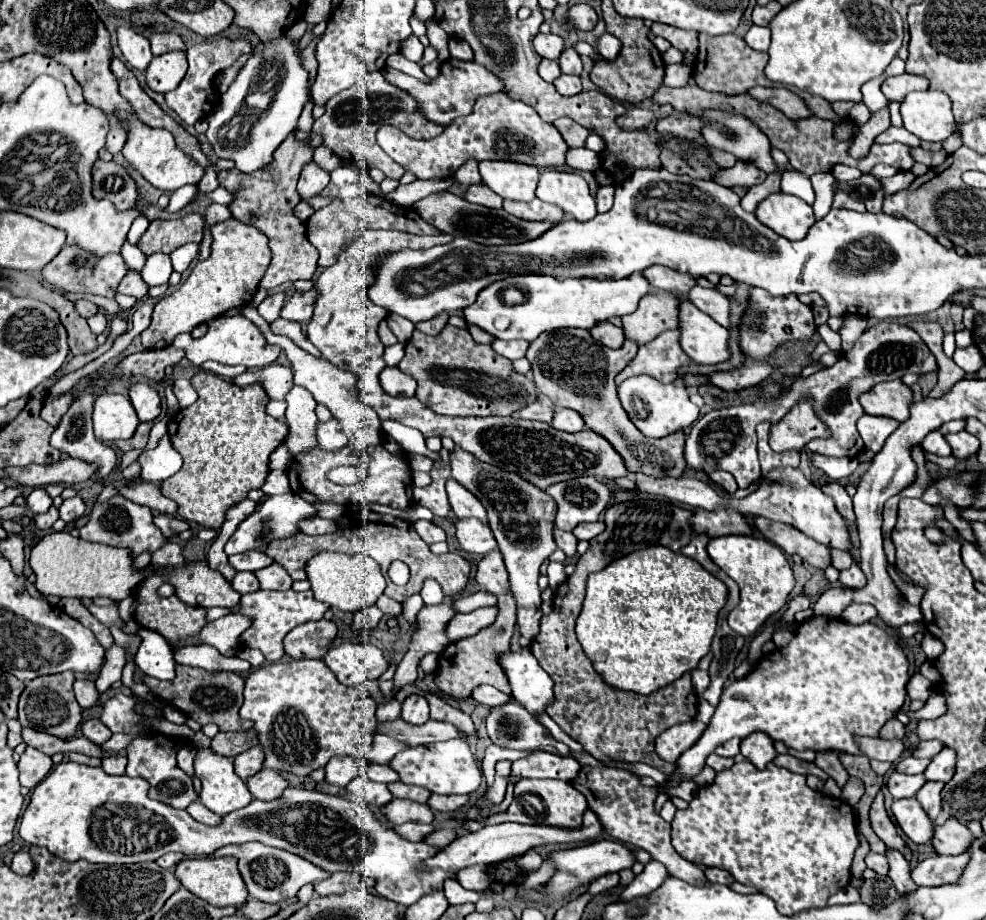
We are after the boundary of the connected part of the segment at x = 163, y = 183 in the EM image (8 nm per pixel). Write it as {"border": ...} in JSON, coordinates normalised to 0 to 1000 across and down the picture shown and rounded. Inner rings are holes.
{"border":[[[137,126],[129,128],[131,130],[131,143],[129,143],[129,157],[125,159],[125,170],[129,172],[129,176],[133,180],[137,180],[145,193],[149,198],[153,198],[157,204],[165,207],[165,209],[177,209],[180,204],[184,204],[186,200],[202,200],[202,196],[208,189],[208,183],[200,176],[196,176],[196,172],[192,172],[188,165],[184,165],[177,159],[177,150],[175,146],[171,146],[169,141],[159,141],[159,139],[151,139],[149,135],[145,135],[143,130],[139,130]]]}

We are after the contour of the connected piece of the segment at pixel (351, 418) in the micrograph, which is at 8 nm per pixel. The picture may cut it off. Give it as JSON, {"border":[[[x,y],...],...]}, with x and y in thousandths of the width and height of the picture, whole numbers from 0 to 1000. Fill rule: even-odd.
{"border":[[[248,333],[248,335],[244,337],[244,341],[246,341],[248,346],[253,346],[253,348],[257,348],[261,354],[265,354],[269,367],[271,367],[275,374],[283,374],[283,376],[289,380],[289,385],[291,385],[291,389],[293,389],[293,393],[295,393],[295,400],[297,400],[299,417],[311,422],[322,437],[330,439],[330,441],[336,446],[336,450],[344,457],[344,461],[348,463],[348,467],[358,472],[358,485],[360,485],[358,493],[366,493],[368,487],[372,487],[374,483],[386,480],[386,472],[388,472],[386,457],[384,457],[384,452],[382,452],[374,441],[370,441],[370,439],[364,435],[362,420],[360,420],[360,407],[350,404],[350,402],[344,402],[344,400],[340,400],[340,398],[338,398],[336,393],[332,393],[332,391],[322,391],[322,389],[317,389],[315,385],[311,385],[309,380],[305,380],[301,374],[297,374],[291,365],[277,363],[277,361],[273,359],[273,352],[261,341],[261,335],[259,335],[259,333]]]}

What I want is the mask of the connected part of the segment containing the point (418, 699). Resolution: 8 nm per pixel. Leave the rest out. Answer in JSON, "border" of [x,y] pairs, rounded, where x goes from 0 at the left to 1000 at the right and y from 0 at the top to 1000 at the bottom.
{"border":[[[415,757],[409,763],[409,772],[407,772],[407,783],[413,787],[431,787],[435,783],[435,765],[429,757]]]}

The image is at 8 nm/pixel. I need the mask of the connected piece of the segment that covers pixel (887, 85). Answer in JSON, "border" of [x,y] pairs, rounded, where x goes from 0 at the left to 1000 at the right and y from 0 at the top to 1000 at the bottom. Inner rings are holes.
{"border":[[[914,80],[914,83],[906,83],[900,85],[894,93],[896,102],[900,104],[902,111],[914,111],[922,100],[926,98],[940,98],[942,96],[942,87],[936,83],[926,83],[926,80]]]}

